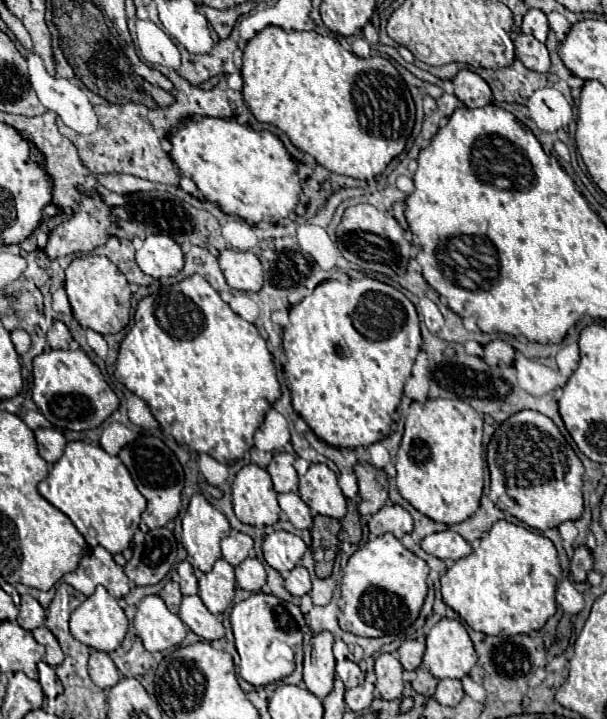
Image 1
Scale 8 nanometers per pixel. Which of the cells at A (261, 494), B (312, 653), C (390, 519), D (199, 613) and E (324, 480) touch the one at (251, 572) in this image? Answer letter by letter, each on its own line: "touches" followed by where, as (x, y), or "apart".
A: apart
B: apart
C: apart
D: apart
E: apart

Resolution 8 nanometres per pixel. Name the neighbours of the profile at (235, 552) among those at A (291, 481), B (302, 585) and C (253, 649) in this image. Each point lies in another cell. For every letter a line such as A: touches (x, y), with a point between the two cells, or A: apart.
A: apart
B: apart
C: apart

